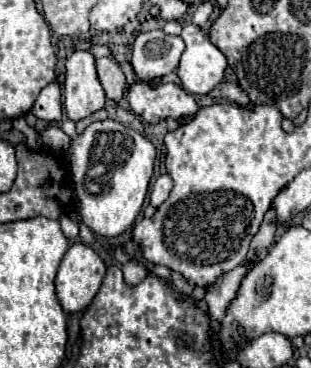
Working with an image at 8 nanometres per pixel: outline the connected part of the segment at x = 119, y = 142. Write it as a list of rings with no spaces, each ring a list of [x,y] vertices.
[[[105,119],[91,123],[81,135],[71,135],[67,159],[69,177],[77,185],[77,211],[83,223],[95,235],[107,239],[125,233],[141,213],[143,201],[147,197],[155,163],[153,143],[137,131],[113,119]]]

